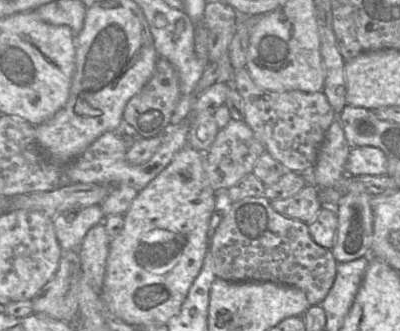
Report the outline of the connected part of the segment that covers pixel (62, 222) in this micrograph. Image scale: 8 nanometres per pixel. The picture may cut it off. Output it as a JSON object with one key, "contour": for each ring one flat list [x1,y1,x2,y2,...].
{"contour":[[100,204,57,214,52,220,62,250,77,251,88,230,105,218]]}

